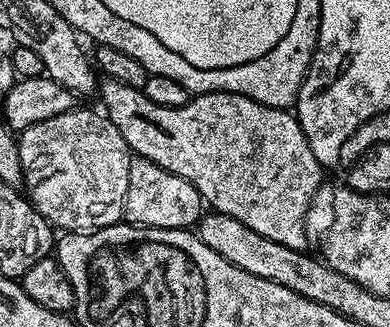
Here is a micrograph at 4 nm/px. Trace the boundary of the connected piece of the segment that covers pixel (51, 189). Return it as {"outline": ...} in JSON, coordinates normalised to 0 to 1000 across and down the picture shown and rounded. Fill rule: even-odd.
{"outline":[[[210,324],[192,327],[185,343],[72,385],[44,419],[44,434],[64,596],[141,700],[236,709],[244,697],[274,697],[315,670],[313,633],[328,593],[338,468],[308,398],[297,398],[259,339],[228,343]]]}

